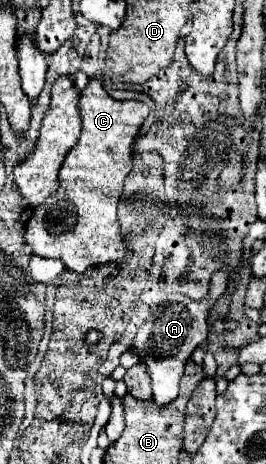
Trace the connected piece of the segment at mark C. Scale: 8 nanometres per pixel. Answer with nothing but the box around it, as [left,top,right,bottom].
[26,79,148,273]

